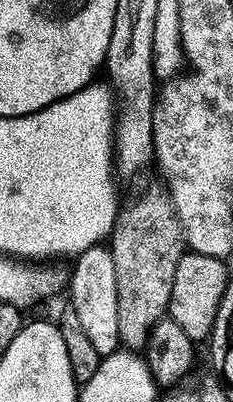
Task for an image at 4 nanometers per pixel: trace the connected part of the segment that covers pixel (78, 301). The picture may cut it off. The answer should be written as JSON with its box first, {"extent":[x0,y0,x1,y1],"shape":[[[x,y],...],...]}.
{"extent":[68,245,121,356],"shape":[[[95,245],[77,256],[74,272],[68,275],[69,306],[80,317],[80,326],[92,341],[96,353],[108,356],[119,350],[121,339],[119,318],[117,316],[116,274],[110,256],[110,248],[106,245]]]}

